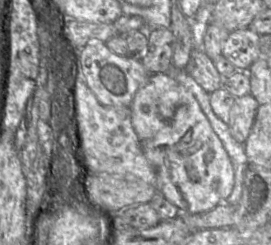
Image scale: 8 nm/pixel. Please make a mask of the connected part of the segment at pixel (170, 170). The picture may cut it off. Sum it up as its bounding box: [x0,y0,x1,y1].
[131,73,234,214]

